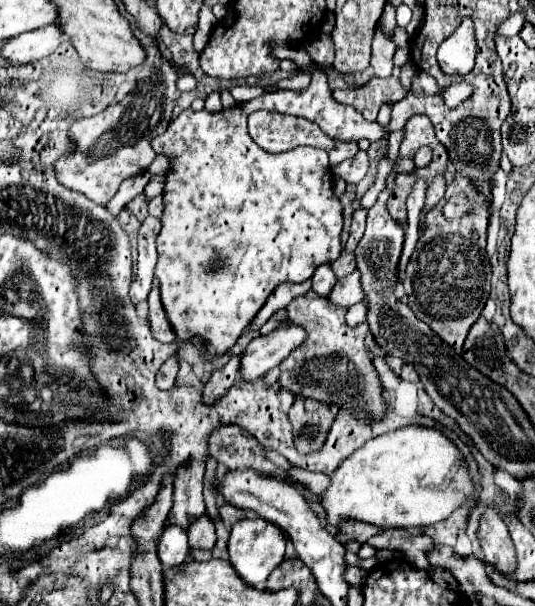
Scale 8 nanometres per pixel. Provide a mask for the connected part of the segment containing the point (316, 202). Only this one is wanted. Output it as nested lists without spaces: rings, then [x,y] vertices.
[[[315,71],[311,85],[303,91],[263,93],[253,101],[237,103],[235,107],[219,113],[185,109],[171,121],[163,135],[151,141],[155,153],[169,159],[163,185],[163,227],[157,235],[159,257],[155,265],[155,279],[159,281],[161,303],[177,339],[189,341],[193,337],[201,337],[203,349],[207,351],[205,361],[213,361],[215,357],[223,357],[231,351],[243,329],[251,323],[279,283],[307,281],[319,265],[333,263],[341,255],[343,207],[331,189],[333,173],[327,153],[317,147],[299,147],[277,155],[263,151],[253,143],[247,131],[247,117],[257,109],[315,121],[325,135],[339,141],[369,139],[373,143],[381,141],[385,133],[389,133],[387,127],[367,123],[355,109],[333,101],[325,73]]]

